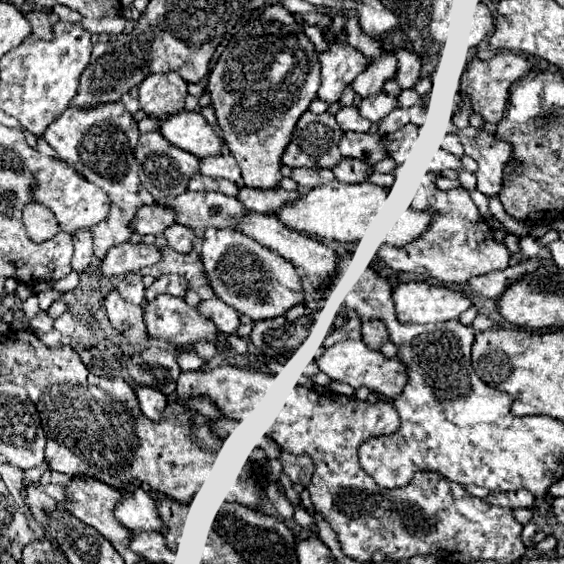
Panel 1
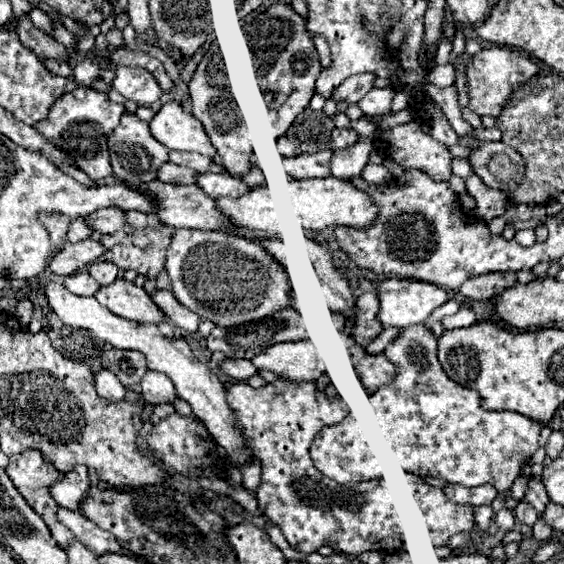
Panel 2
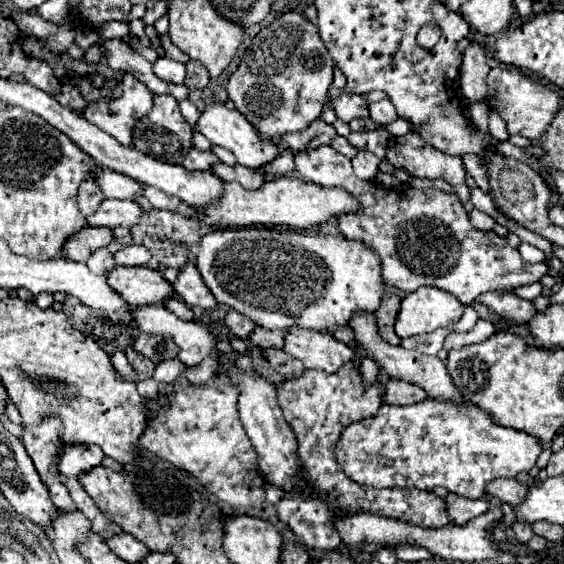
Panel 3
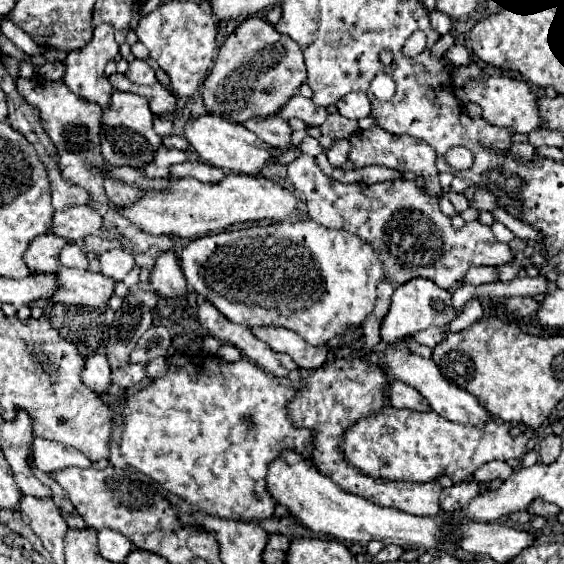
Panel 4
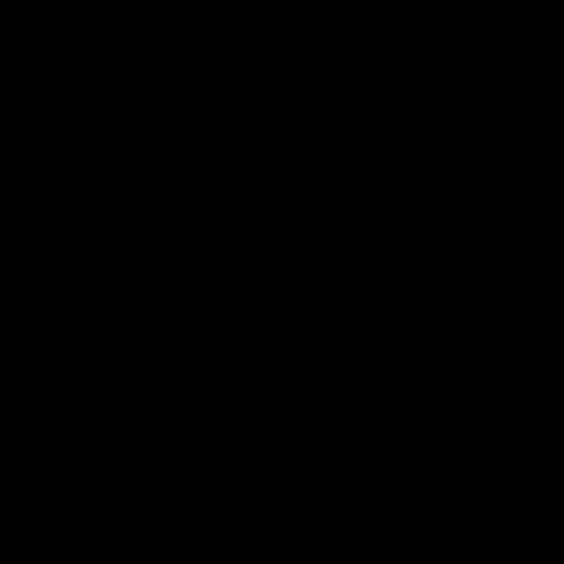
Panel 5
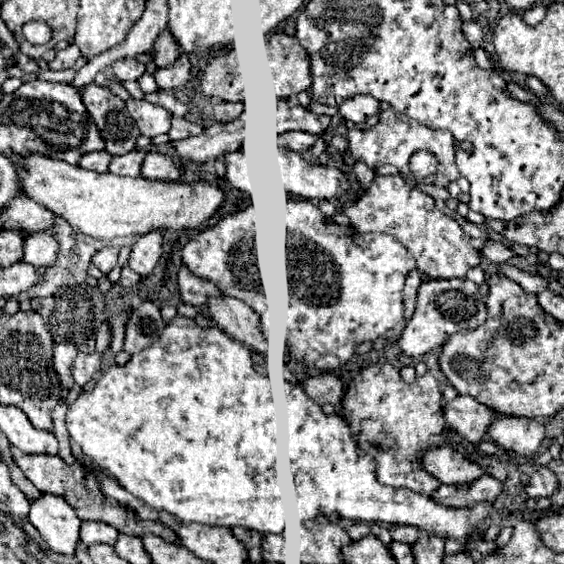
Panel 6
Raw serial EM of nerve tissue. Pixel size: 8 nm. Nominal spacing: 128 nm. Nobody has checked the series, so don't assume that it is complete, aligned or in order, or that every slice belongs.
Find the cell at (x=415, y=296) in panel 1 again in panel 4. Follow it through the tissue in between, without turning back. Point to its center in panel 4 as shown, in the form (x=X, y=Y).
(x=419, y=305)

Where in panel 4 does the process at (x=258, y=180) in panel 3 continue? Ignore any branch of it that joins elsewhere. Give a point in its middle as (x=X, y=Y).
(x=204, y=173)

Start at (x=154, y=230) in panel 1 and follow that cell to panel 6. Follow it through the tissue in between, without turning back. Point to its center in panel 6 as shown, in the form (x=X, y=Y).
(x=24, y=214)

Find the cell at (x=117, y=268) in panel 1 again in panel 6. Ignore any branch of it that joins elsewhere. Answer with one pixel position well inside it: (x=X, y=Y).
(x=8, y=251)

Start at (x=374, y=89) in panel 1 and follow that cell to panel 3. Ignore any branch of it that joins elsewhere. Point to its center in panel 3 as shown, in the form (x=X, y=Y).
(x=348, y=107)

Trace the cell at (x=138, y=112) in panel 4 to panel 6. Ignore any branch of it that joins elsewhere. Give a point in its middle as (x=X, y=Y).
(x=120, y=133)

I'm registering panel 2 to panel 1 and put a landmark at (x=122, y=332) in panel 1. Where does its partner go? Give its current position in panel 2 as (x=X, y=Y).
(x=93, y=326)

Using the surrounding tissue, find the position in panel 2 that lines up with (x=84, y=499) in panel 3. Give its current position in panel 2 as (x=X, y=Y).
(x=63, y=514)

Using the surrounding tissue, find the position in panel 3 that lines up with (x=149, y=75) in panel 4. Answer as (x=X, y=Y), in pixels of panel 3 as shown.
(x=179, y=69)

